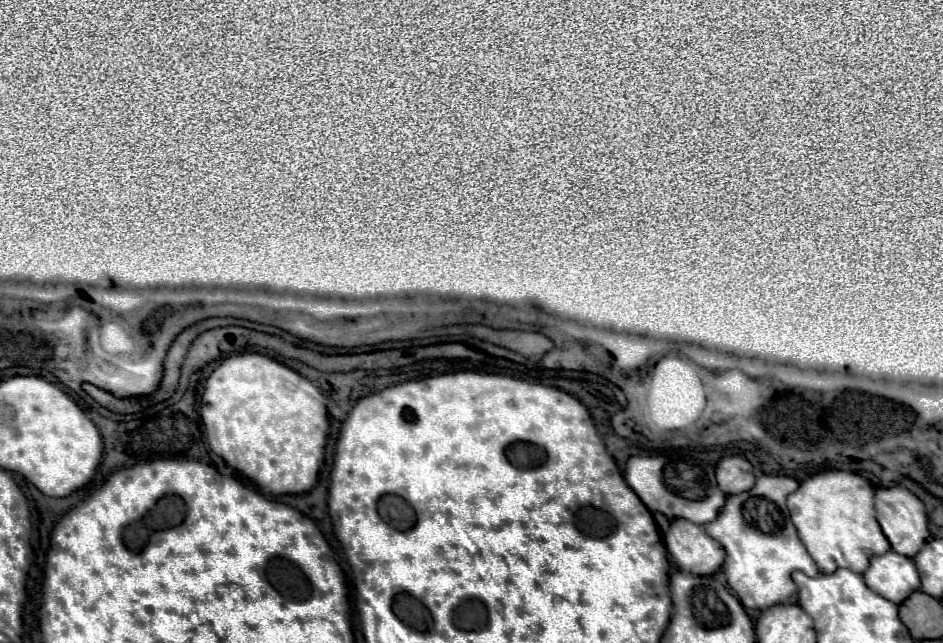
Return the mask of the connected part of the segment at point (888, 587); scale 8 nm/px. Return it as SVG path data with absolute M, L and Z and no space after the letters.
M896 551L870 557L870 567L864 573L864 579L874 593L898 605L912 591L920 589L920 579L914 561L910 557L898 555Z

